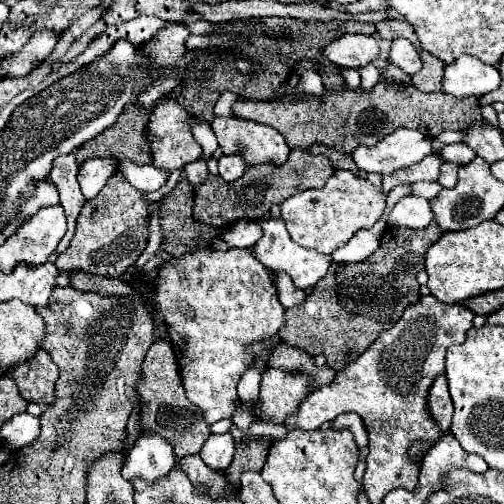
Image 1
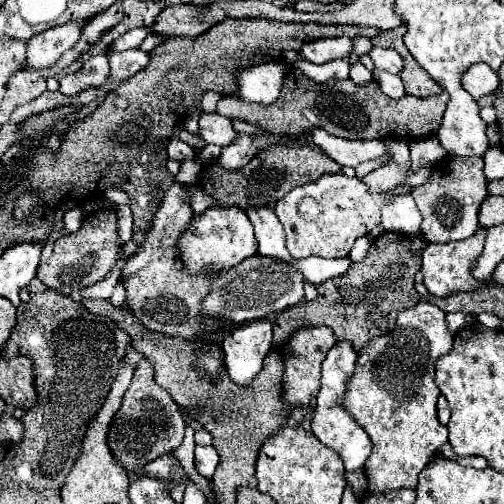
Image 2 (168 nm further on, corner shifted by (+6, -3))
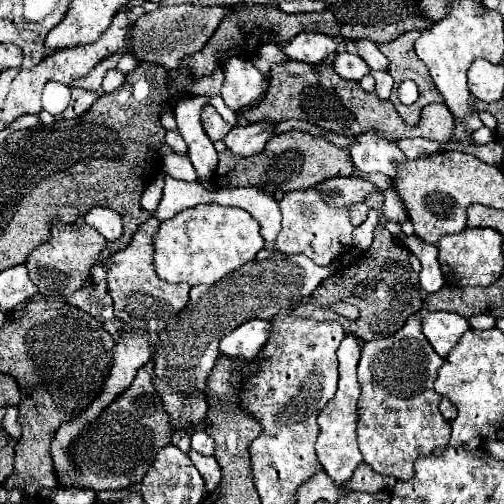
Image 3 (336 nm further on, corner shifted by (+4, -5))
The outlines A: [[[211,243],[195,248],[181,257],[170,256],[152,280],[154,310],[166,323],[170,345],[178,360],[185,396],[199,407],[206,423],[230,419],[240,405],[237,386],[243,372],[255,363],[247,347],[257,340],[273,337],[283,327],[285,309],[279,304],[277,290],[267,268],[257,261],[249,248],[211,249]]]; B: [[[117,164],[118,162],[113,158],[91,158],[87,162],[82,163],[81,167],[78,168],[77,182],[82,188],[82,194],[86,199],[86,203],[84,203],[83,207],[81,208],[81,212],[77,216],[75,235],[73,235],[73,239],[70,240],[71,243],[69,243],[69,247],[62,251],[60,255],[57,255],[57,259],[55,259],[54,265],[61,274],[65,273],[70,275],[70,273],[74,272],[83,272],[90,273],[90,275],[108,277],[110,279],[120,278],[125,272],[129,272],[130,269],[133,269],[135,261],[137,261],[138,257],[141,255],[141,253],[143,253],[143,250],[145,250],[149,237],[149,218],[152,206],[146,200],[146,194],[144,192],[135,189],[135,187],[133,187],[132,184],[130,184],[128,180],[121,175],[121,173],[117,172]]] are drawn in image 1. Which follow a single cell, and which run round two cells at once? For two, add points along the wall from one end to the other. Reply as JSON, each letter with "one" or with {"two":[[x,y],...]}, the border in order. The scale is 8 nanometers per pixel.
{"A":"one","B":{"two":[[116,172],[106,181],[95,196],[86,200]]}}

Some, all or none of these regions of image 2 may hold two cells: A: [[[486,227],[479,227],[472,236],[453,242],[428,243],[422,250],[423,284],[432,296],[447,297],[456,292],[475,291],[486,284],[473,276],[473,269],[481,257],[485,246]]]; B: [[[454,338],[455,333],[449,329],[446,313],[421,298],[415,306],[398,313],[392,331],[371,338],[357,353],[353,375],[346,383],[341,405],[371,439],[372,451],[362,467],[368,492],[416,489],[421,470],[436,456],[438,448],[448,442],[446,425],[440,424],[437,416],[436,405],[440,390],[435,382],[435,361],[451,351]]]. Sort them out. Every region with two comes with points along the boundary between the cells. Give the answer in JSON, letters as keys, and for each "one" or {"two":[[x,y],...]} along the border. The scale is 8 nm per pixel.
{"A":"one","B":"one"}

